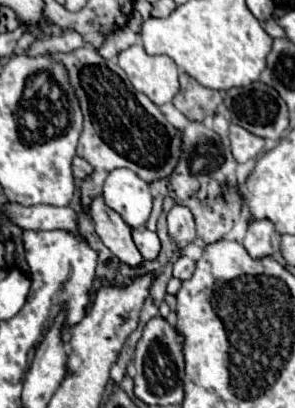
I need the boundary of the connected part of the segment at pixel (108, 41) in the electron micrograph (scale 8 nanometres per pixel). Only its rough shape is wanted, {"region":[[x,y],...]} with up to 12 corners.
{"region":[[128,26],[104,36],[96,48],[106,60],[138,44],[140,36]]}

